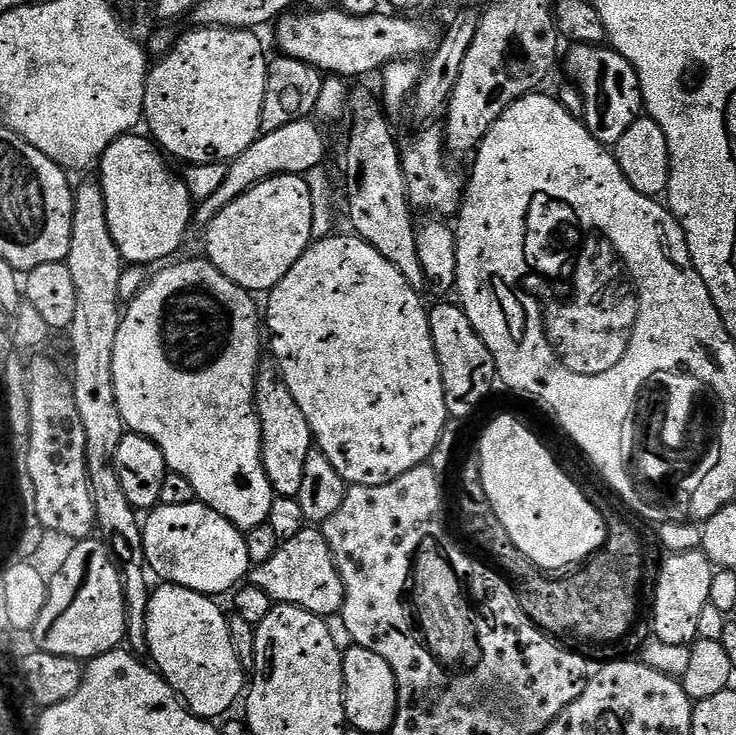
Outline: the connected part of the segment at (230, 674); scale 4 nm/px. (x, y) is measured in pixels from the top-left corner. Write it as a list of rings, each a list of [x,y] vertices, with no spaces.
[[[177,584],[159,587],[152,593],[146,614],[147,655],[188,711],[201,718],[223,717],[246,692],[246,669],[234,654],[228,616],[213,597]]]

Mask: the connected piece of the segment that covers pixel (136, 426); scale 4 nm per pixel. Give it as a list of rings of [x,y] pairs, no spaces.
[[[200,258],[200,260],[184,260],[181,264],[176,263],[172,262],[161,267],[159,269],[161,272],[153,280],[151,277],[139,294],[127,301],[123,309],[118,326],[118,339],[114,341],[114,394],[118,402],[118,410],[124,419],[124,427],[129,433],[154,441],[162,450],[168,471],[182,474],[182,478],[190,481],[199,503],[222,514],[222,518],[226,518],[235,528],[247,530],[254,526],[262,526],[268,522],[270,506],[274,499],[270,478],[266,478],[264,469],[260,420],[256,417],[256,376],[262,367],[260,361],[262,316],[261,313],[260,316],[256,313],[256,304],[252,301],[255,300],[253,293],[230,282],[230,278],[226,278],[226,274],[219,272],[208,259]]]

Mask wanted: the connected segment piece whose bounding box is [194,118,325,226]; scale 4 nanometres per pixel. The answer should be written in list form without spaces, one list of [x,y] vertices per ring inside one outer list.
[[[309,118],[290,122],[290,126],[282,126],[282,130],[261,134],[239,158],[228,164],[226,182],[218,186],[217,192],[210,194],[210,198],[199,201],[194,212],[195,223],[206,226],[223,208],[230,206],[230,202],[246,194],[261,180],[268,180],[271,176],[304,176],[305,173],[321,167],[325,161],[324,136],[320,131],[321,125]]]

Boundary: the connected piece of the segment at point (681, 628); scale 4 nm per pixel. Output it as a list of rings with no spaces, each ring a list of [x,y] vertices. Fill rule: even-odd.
[[[702,551],[673,552],[663,557],[660,577],[656,580],[656,597],[652,600],[652,633],[670,646],[691,645],[697,639],[698,617],[710,598],[710,582],[714,571]]]

